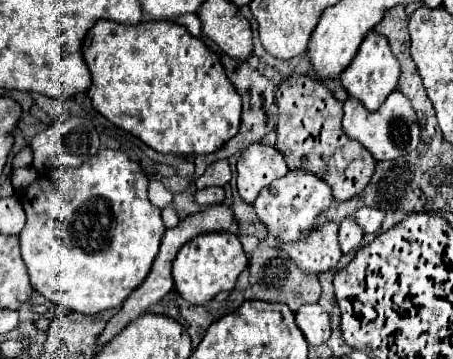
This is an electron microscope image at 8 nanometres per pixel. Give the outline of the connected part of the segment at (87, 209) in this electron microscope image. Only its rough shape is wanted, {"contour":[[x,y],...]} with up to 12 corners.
{"contour":[[124,151],[24,191],[32,287],[94,315],[148,277],[166,231]]}

